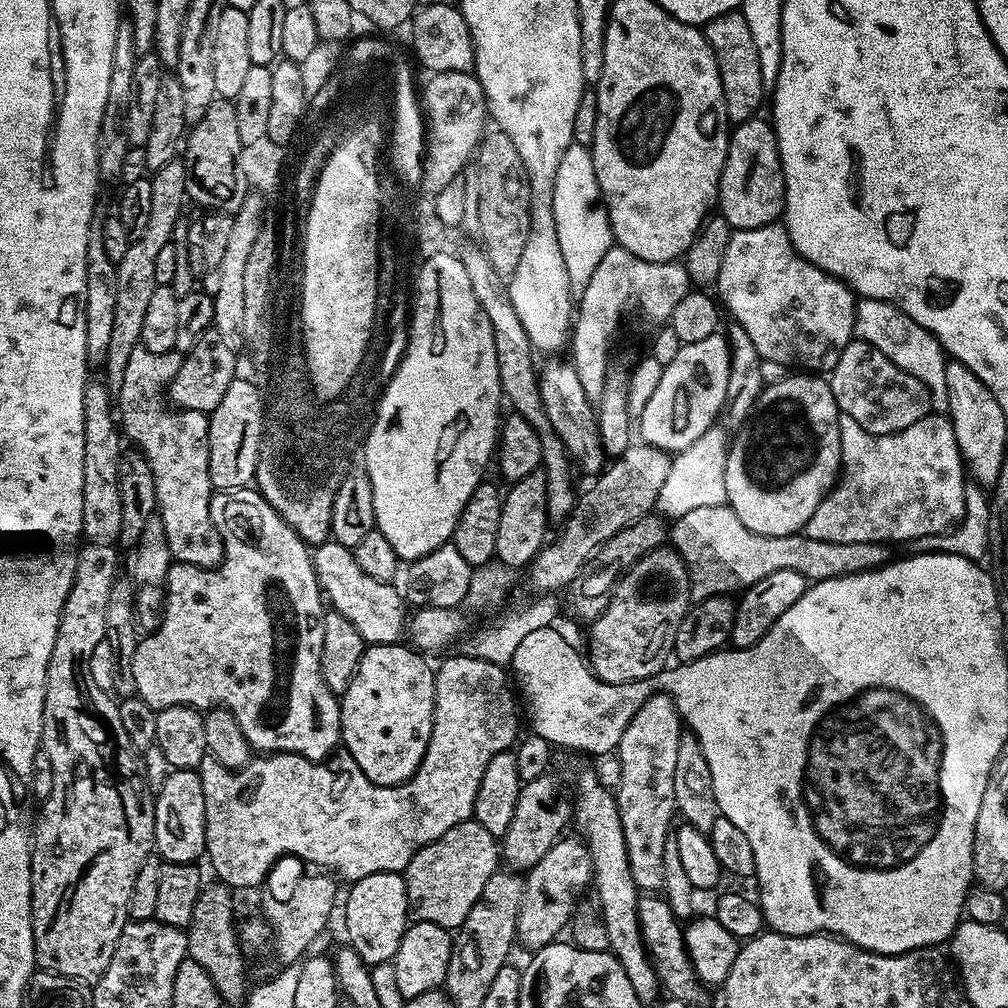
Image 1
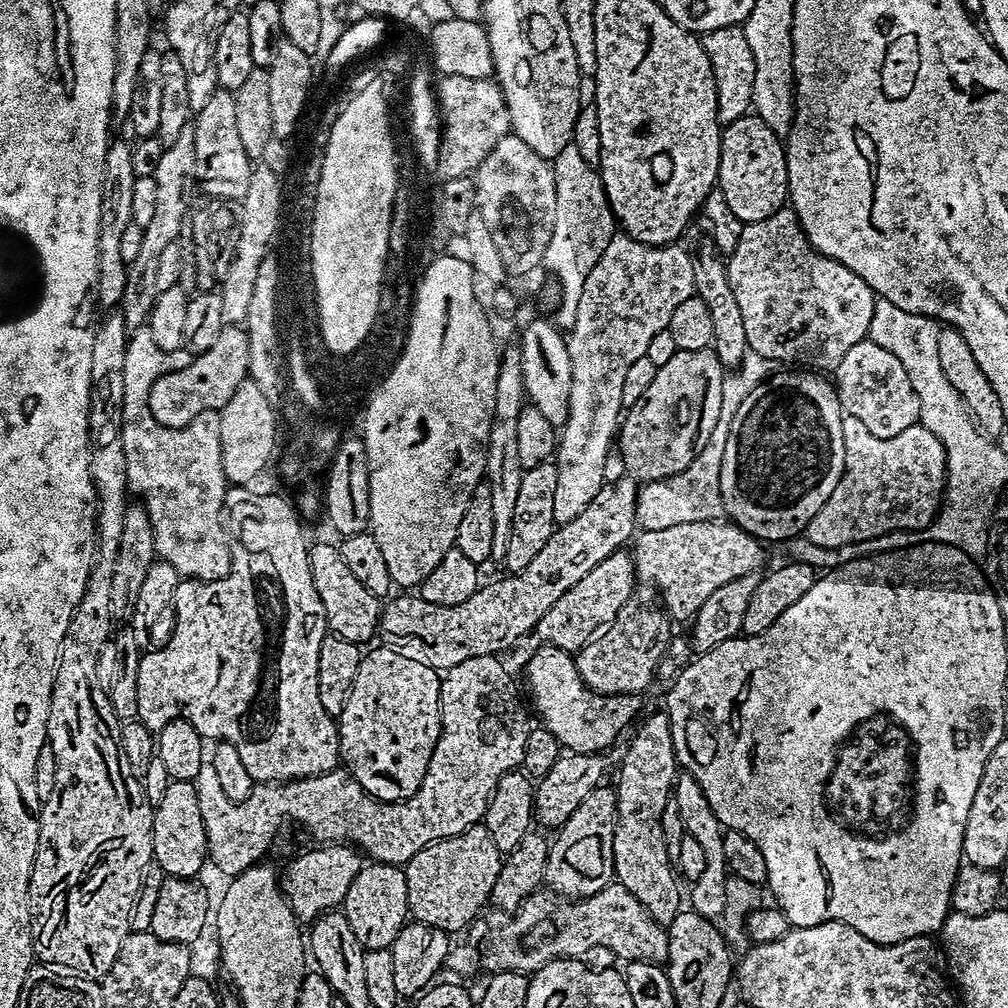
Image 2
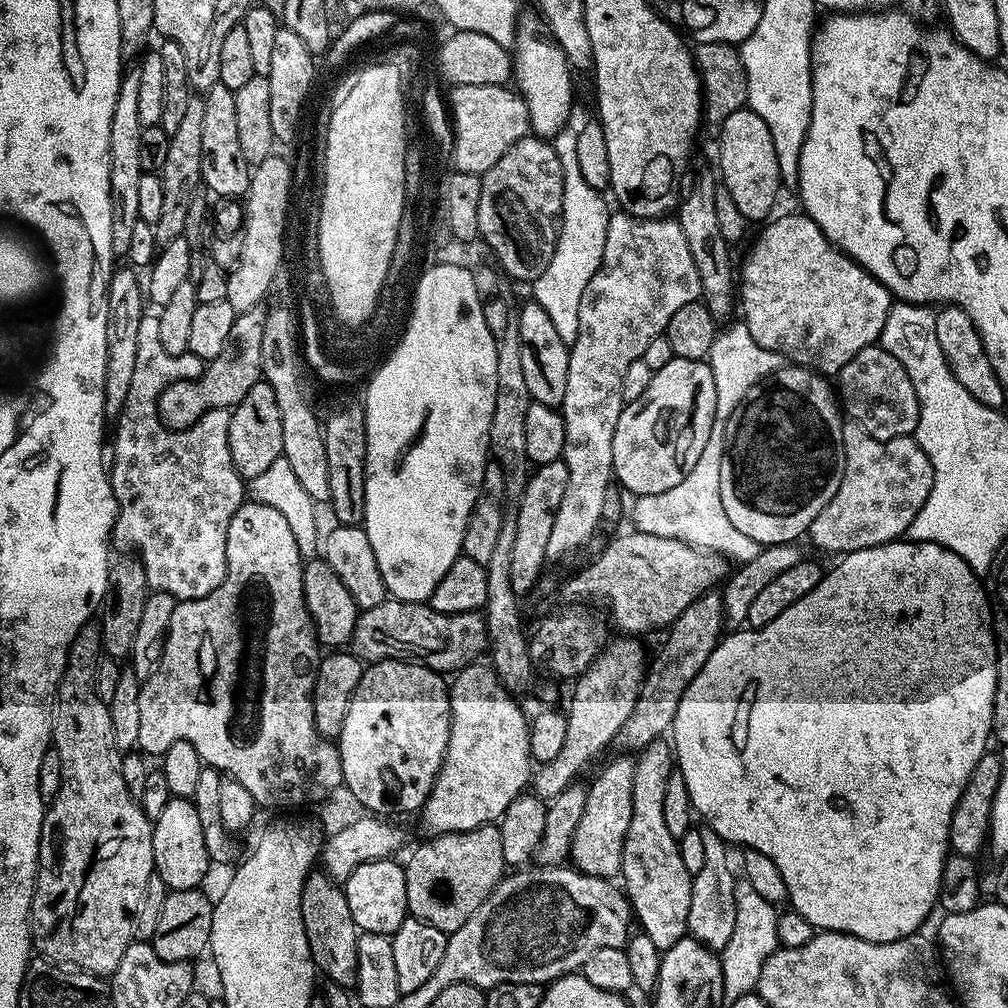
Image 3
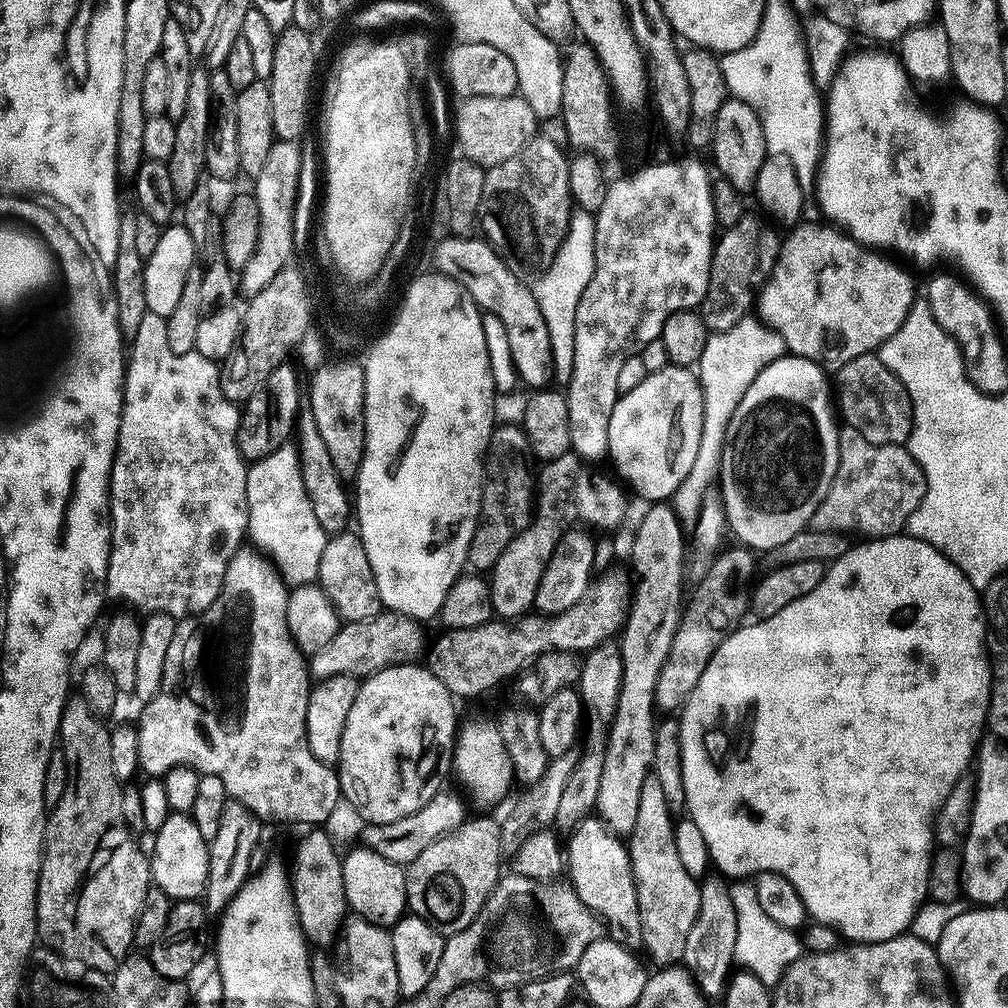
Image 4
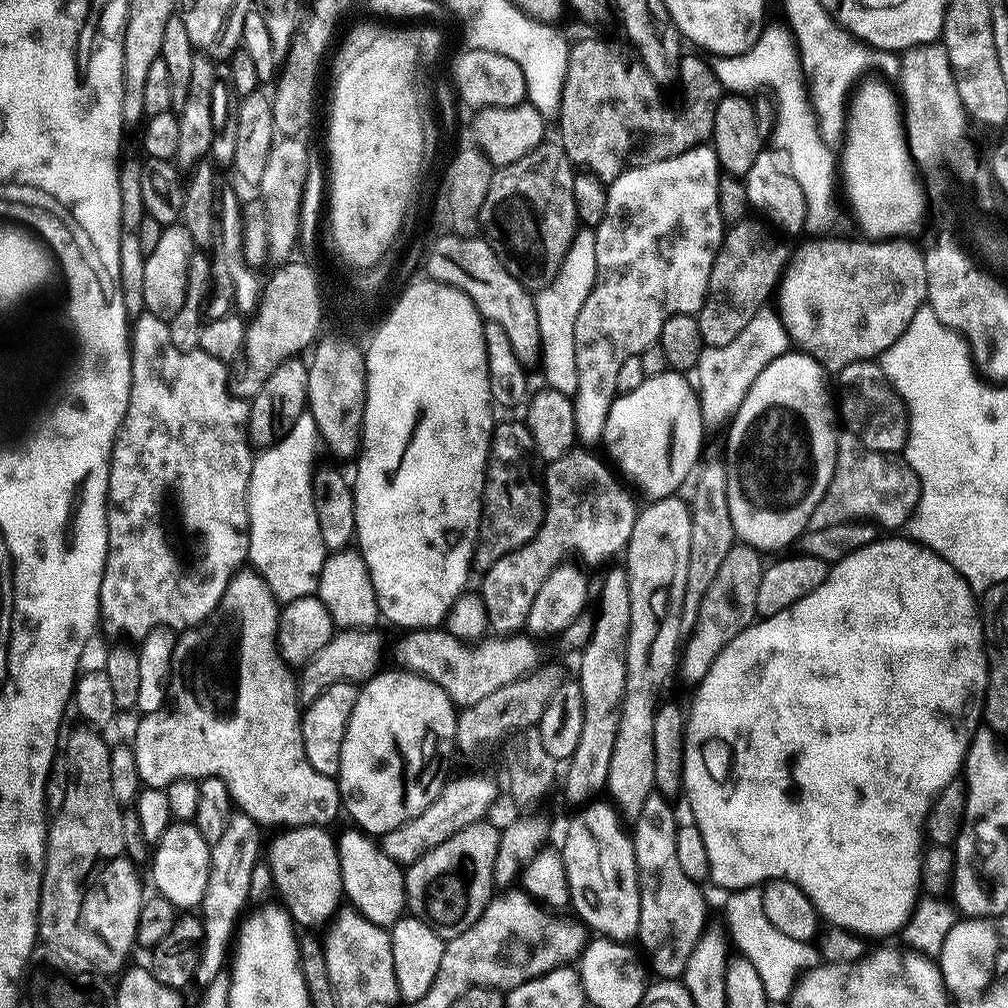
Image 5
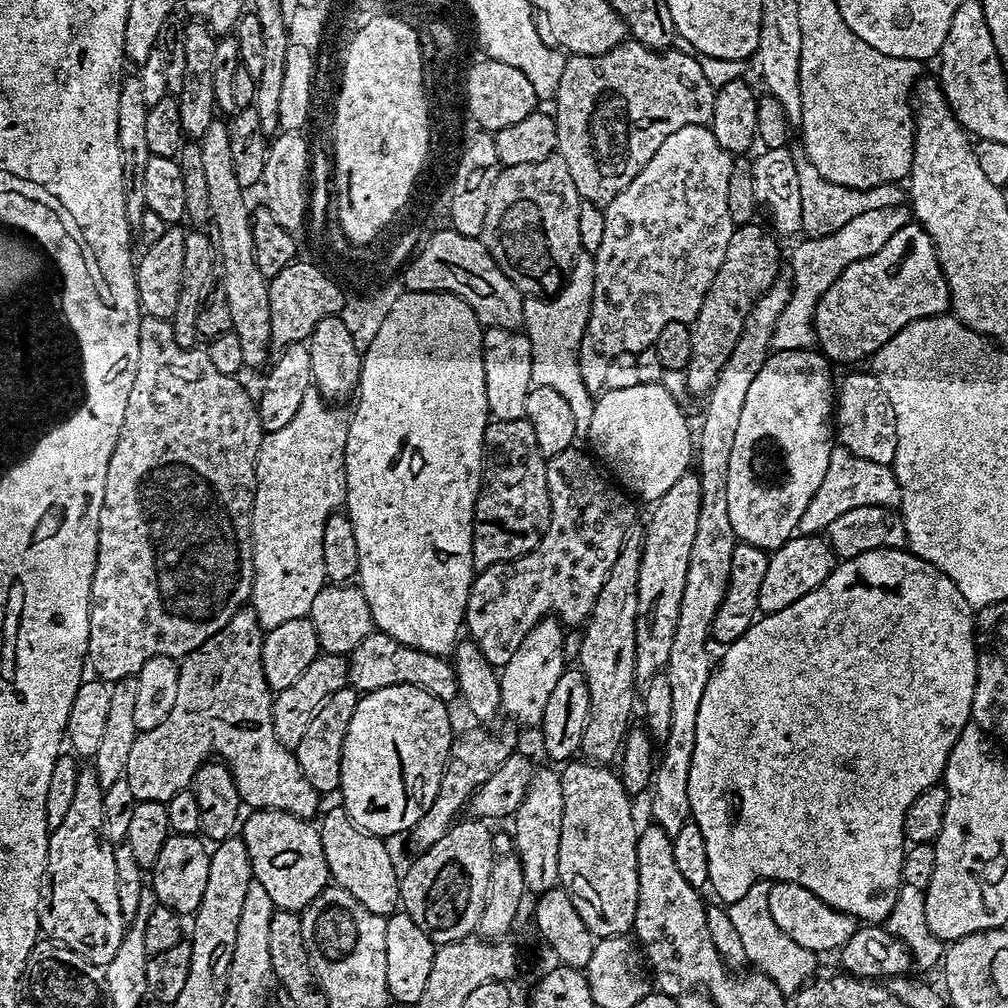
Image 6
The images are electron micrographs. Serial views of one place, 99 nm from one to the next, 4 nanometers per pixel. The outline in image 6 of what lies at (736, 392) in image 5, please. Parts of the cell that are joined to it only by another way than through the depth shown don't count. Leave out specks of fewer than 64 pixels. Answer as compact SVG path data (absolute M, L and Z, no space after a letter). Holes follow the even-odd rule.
M907 203L896 208L882 210L866 210L866 214L858 214L858 218L850 218L842 230L834 230L834 234L814 236L801 239L801 244L792 252L792 268L796 271L796 289L792 288L788 304L776 319L776 327L772 331L772 348L776 352L798 352L813 347L814 333L812 330L812 315L816 312L816 304L824 297L824 292L835 283L847 264L853 264L867 256L872 256L902 226L913 219L912 209Z

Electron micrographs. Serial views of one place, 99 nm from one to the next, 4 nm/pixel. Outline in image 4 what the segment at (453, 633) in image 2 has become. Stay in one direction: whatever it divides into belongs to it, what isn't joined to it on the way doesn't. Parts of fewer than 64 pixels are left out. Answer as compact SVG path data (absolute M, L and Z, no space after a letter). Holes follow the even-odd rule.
M382 610L377 616L365 620L350 620L341 623L338 634L322 646L322 650L311 653L310 672L316 680L324 680L327 676L346 674L357 678L373 676L381 668L390 664L412 662L424 648L424 632L421 621L411 616L403 616L401 612Z

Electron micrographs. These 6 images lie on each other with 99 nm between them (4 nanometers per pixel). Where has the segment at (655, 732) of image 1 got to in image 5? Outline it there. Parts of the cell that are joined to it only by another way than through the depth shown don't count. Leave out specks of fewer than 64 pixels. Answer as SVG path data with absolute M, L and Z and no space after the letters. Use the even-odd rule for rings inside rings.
M659 794L646 798L646 806L631 825L630 835L634 858L640 879L640 930L638 941L644 947L655 974L661 980L683 977L686 964L704 935L709 905L704 902L704 892L697 881L686 878L678 863L678 819L672 813L667 799Z

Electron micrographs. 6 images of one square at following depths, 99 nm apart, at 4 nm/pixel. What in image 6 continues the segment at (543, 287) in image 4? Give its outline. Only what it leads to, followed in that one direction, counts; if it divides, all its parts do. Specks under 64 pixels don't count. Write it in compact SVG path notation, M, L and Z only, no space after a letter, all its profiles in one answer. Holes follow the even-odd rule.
M581 254L572 264L563 288L555 296L547 302L528 302L524 306L523 327L532 347L533 385L537 388L550 386L550 390L558 390L558 394L570 402L570 410L580 426L587 426L590 422L594 403L593 393L586 390L586 382L582 382L582 374L578 370L580 343L588 328L593 294L594 259L591 255Z

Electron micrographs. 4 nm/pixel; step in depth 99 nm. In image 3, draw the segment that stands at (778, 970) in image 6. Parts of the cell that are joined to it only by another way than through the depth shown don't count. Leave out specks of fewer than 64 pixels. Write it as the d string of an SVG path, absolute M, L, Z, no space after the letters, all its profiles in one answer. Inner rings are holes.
M744 878L737 879L734 890L734 932L730 934L730 942L726 942L719 953L725 993L743 994L755 989L766 958L776 952L780 943L776 929L777 915L774 904L762 898L750 882Z

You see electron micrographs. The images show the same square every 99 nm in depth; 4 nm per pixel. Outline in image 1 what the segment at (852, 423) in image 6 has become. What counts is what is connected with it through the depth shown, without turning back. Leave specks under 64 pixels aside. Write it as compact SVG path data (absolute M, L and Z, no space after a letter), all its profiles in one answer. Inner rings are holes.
M854 338L844 347L842 358L838 358L838 362L832 367L830 383L834 402L841 413L854 418L854 422L858 422L858 426L862 426L862 430L875 436L906 430L906 426L914 426L914 422L918 422L933 411L932 396L926 390L924 383L918 378L914 378L914 374L906 374L906 370L894 366L894 362L890 362L890 358L886 358L886 354L882 354L882 350L870 346L865 340Z

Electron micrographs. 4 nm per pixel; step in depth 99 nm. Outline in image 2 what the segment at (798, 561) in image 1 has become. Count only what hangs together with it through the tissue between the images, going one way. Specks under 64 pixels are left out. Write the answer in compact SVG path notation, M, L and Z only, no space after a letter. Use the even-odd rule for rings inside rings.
M720 520L685 522L664 530L641 531L635 537L635 544L632 553L637 581L656 588L659 603L676 622L691 621L702 602L725 582L742 578L742 574L760 572L765 567L765 545L737 524ZM647 556L652 560L644 560Z

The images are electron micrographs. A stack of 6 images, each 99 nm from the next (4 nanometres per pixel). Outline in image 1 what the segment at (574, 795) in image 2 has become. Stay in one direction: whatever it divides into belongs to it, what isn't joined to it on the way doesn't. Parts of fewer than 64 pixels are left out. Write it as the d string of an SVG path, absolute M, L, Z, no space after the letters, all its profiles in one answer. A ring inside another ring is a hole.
M552 774L523 781L518 794L518 806L514 806L514 818L510 818L510 826L506 826L506 834L502 838L503 863L512 870L527 870L542 862L542 854L546 854L546 850L550 850L550 846L561 839L567 824L569 827L572 809L569 797L568 800L564 797L559 782Z

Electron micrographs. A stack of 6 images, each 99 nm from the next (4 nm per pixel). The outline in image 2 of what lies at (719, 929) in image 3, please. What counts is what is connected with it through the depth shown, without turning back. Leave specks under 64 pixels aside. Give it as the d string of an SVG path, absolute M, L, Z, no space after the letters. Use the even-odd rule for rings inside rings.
M681 771L676 777L674 785L674 799L678 802L678 814L682 814L682 822L687 835L690 835L702 845L706 854L706 867L702 870L702 878L698 878L691 885L692 904L691 911L697 916L705 916L710 921L723 917L726 906L726 886L730 871L726 862L725 851L723 850L723 836L726 831L720 823L718 814L710 810L710 802L706 802L706 794L702 792L702 786L689 772Z

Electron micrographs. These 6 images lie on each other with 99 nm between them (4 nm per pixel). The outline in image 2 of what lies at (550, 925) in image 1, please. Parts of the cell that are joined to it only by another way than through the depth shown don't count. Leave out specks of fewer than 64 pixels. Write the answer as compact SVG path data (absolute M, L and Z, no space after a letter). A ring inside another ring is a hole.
M601 786L590 790L578 810L566 818L566 822L555 833L548 846L544 884L561 898L583 898L598 894L613 883L614 834L616 833L616 789Z

